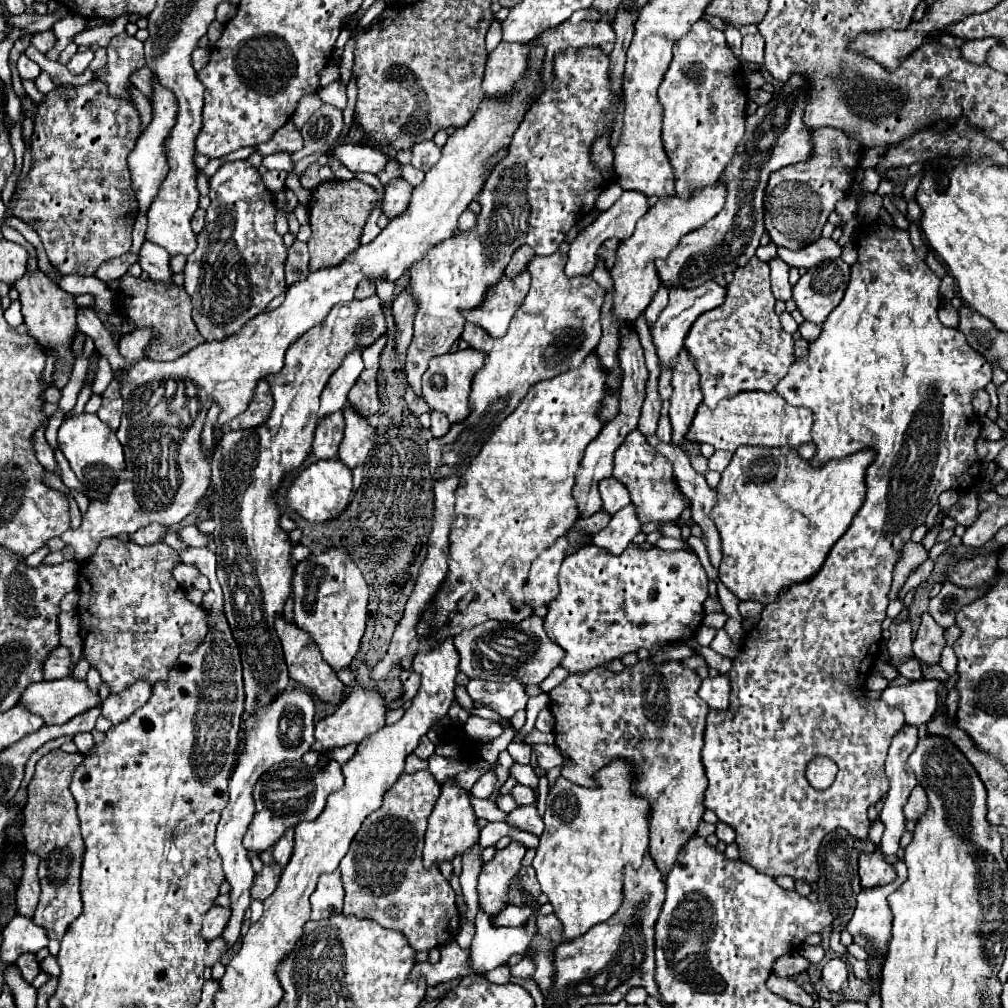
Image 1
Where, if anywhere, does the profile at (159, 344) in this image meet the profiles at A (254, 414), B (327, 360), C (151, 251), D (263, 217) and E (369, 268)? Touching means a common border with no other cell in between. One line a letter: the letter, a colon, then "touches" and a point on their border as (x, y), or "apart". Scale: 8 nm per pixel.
A: apart
B: apart
C: touches (160, 281)
D: touches (191, 314)
E: touches (176, 358)

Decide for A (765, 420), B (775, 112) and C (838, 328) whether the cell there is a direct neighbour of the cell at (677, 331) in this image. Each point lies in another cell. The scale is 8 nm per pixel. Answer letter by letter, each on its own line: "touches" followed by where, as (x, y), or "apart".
A: apart
B: touches (690, 288)
C: apart

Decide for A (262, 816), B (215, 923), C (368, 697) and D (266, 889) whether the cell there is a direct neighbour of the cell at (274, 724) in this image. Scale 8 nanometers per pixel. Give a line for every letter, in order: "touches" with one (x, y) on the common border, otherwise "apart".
A: touches (253, 797)
B: touches (227, 921)
C: touches (313, 736)
D: touches (250, 886)

